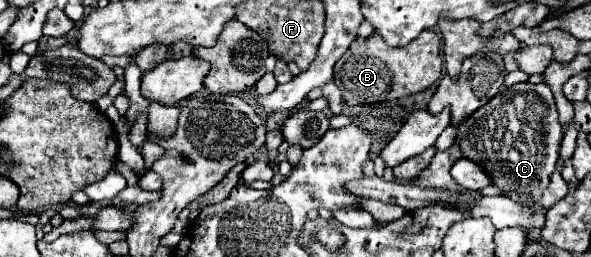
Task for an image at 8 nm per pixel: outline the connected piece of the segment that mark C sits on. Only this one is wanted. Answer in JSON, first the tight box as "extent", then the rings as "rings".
{"extent":[455,83,561,203],"rings":[[[517,83],[505,93],[495,95],[461,123],[455,143],[461,147],[463,157],[483,165],[493,185],[503,189],[507,197],[519,199],[519,203],[539,203],[539,195],[547,187],[549,175],[555,171],[561,139],[559,113],[549,85]]]}

